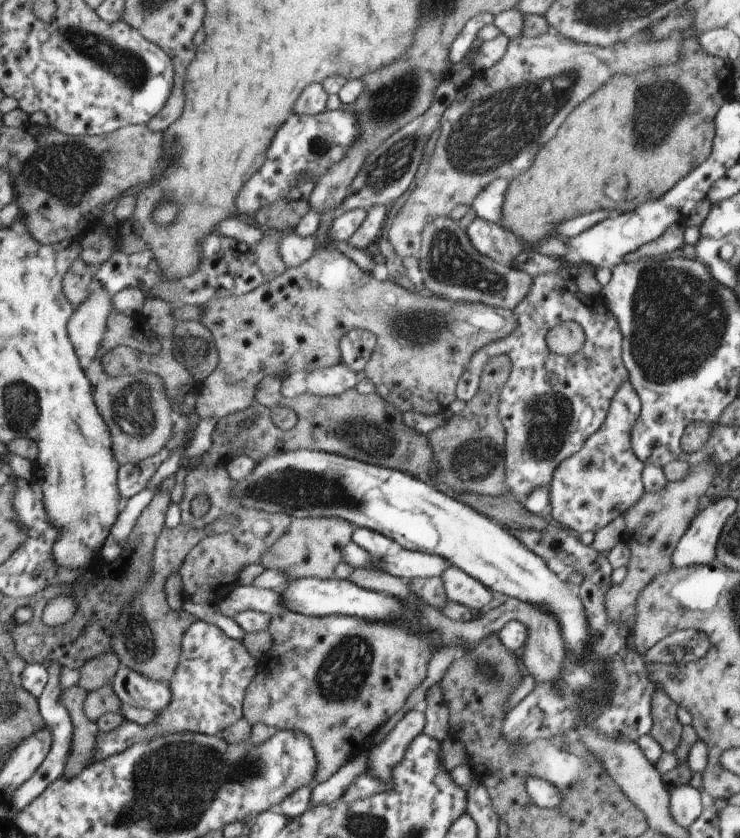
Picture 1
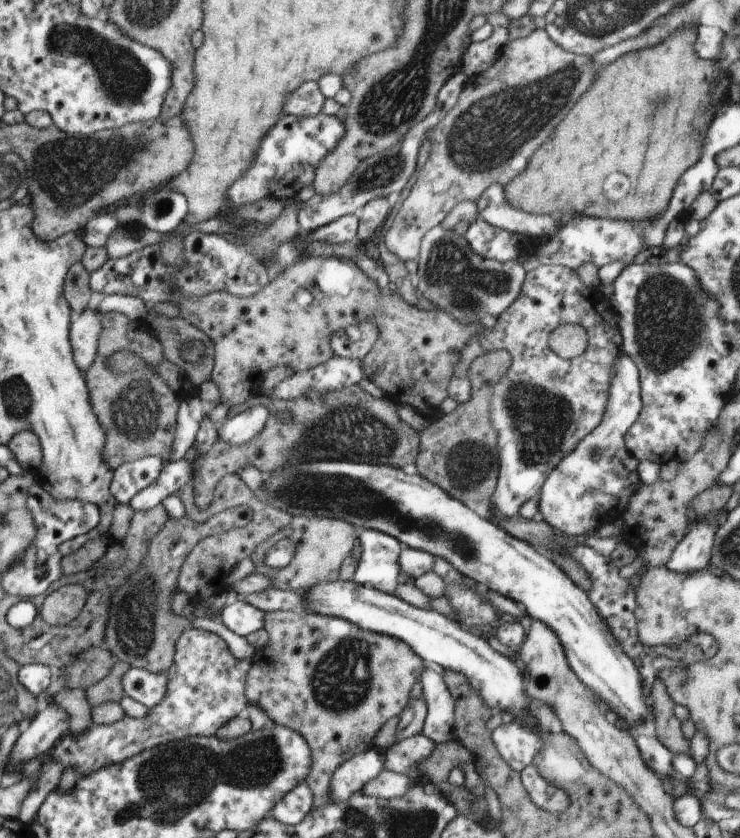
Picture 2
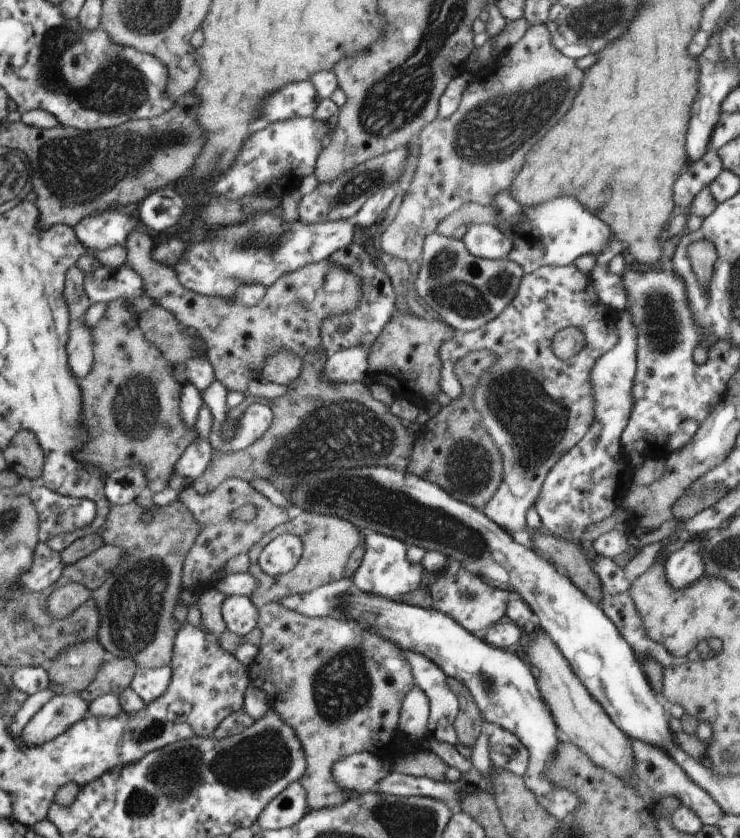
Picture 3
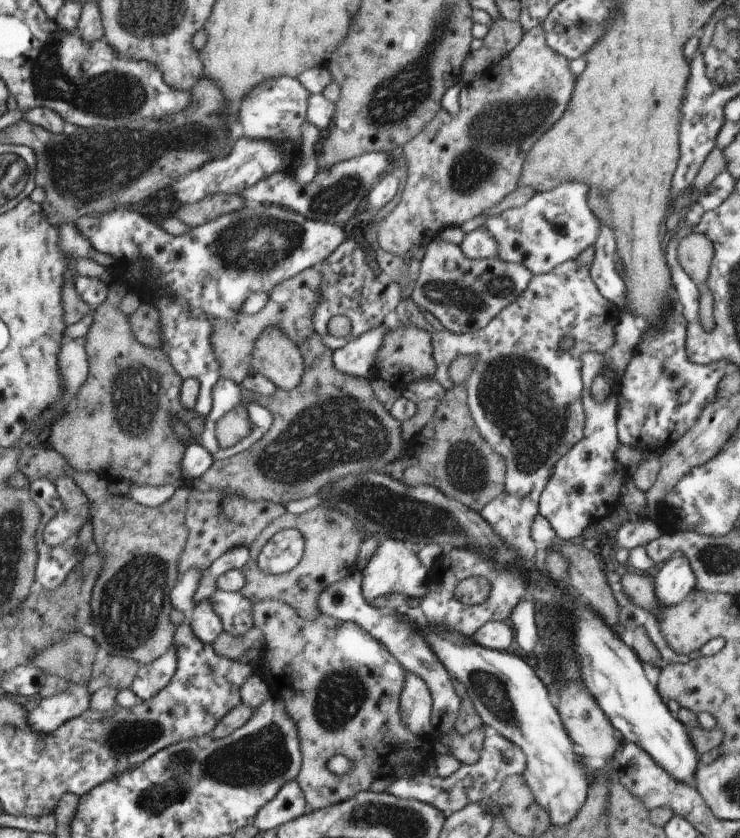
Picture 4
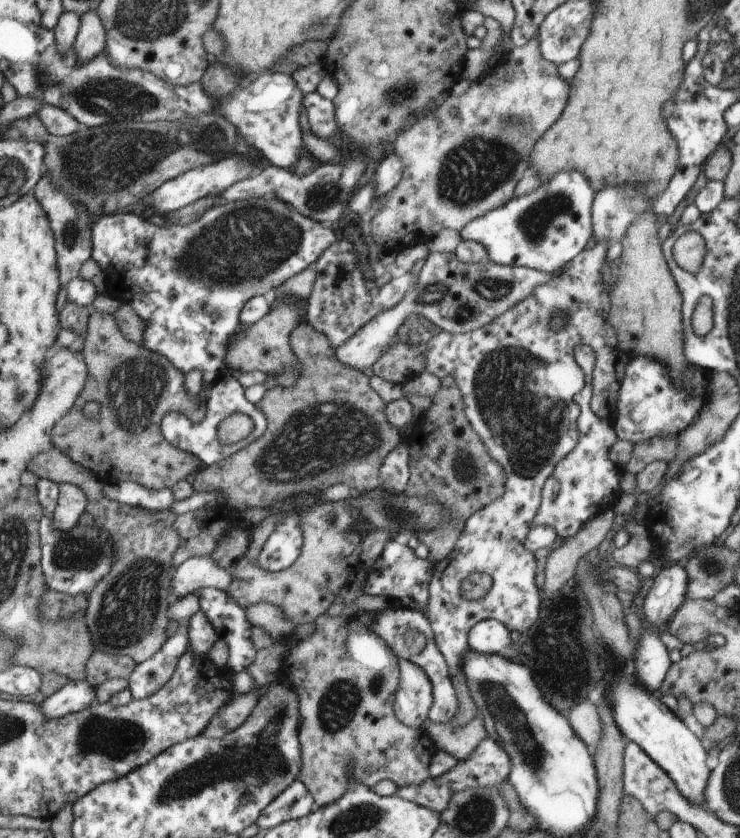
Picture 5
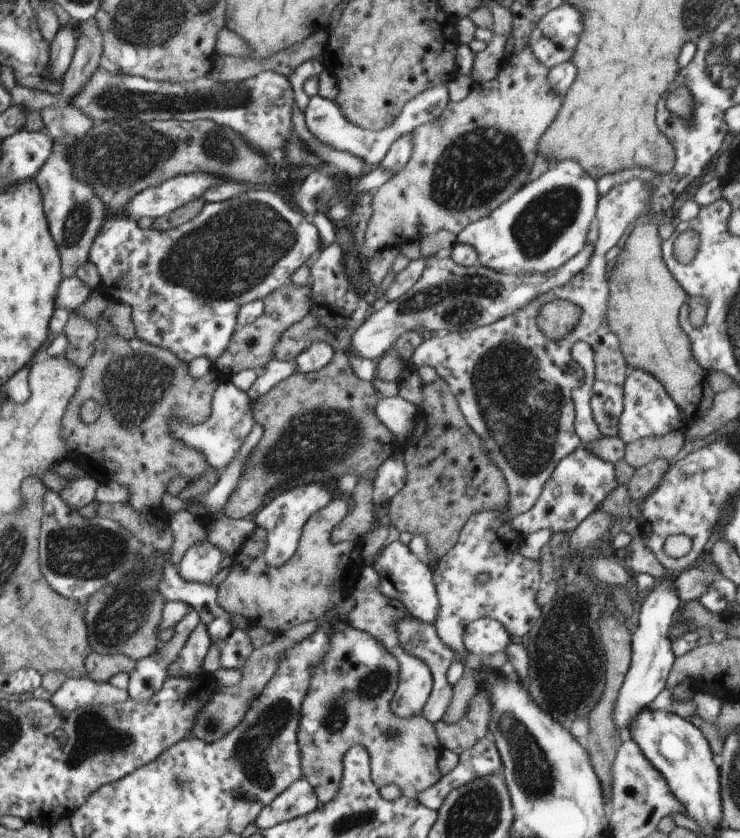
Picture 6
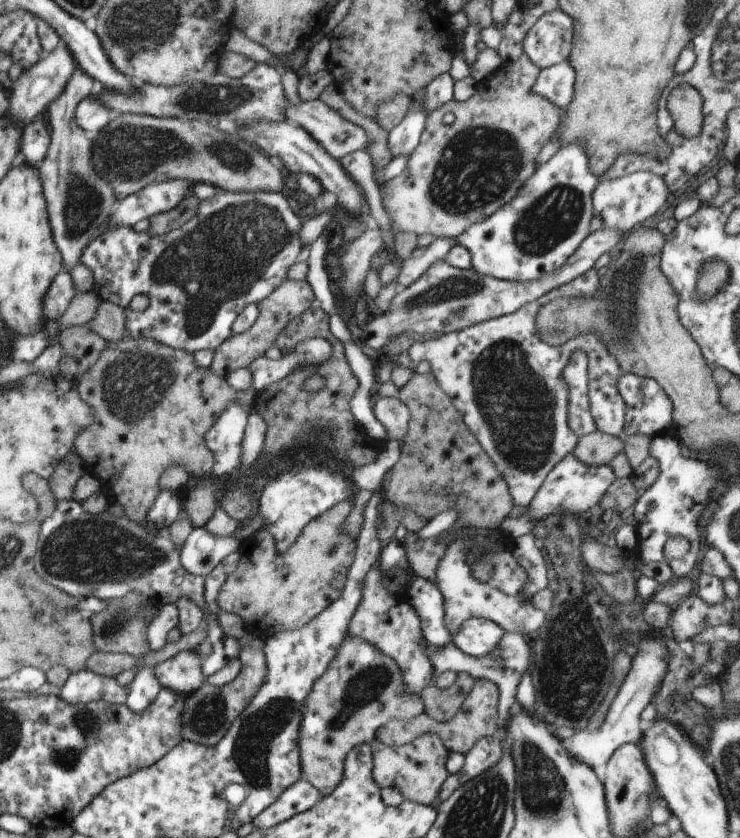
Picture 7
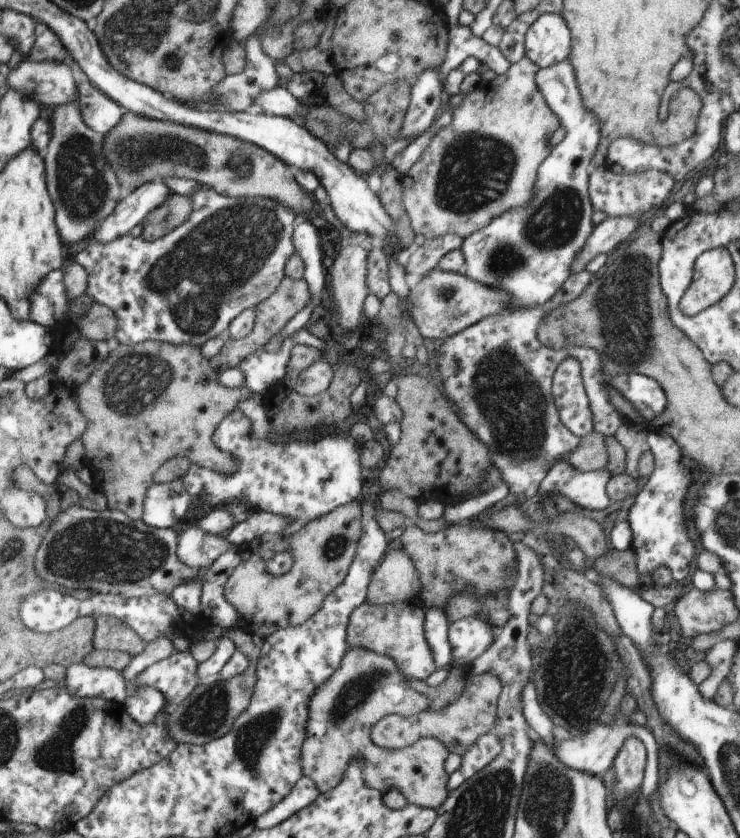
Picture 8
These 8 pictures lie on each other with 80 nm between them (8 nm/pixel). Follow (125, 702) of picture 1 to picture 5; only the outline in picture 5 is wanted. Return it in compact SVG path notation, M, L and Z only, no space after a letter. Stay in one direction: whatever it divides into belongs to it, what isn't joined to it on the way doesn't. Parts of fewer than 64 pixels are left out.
M188 619L185 620L184 626L177 626L175 634L163 642L158 652L135 664L126 679L126 687L132 699L152 696L169 681L179 658L188 646L187 626Z

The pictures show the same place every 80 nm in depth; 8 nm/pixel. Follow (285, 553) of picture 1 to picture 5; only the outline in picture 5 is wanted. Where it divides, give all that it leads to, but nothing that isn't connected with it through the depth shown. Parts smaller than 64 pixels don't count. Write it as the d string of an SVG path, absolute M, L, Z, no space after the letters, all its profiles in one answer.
M343 501L310 504L299 514L302 531L299 556L280 572L268 572L257 565L258 552L261 551L261 528L257 524L251 528L249 548L243 558L229 569L231 582L223 592L229 594L243 610L253 604L267 602L281 608L283 618L295 625L314 622L335 602L335 594L343 588L343 584L347 584L349 576L357 574L362 568L359 561L360 536L351 528L354 520L354 513Z

